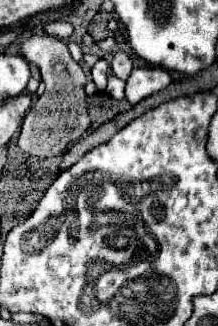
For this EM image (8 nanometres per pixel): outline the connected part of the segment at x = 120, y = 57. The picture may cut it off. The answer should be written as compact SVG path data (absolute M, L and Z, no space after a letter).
M116 52L114 54L114 58L112 58L112 72L114 72L114 76L118 76L122 80L126 80L130 76L132 62L130 62L130 58L124 52Z

